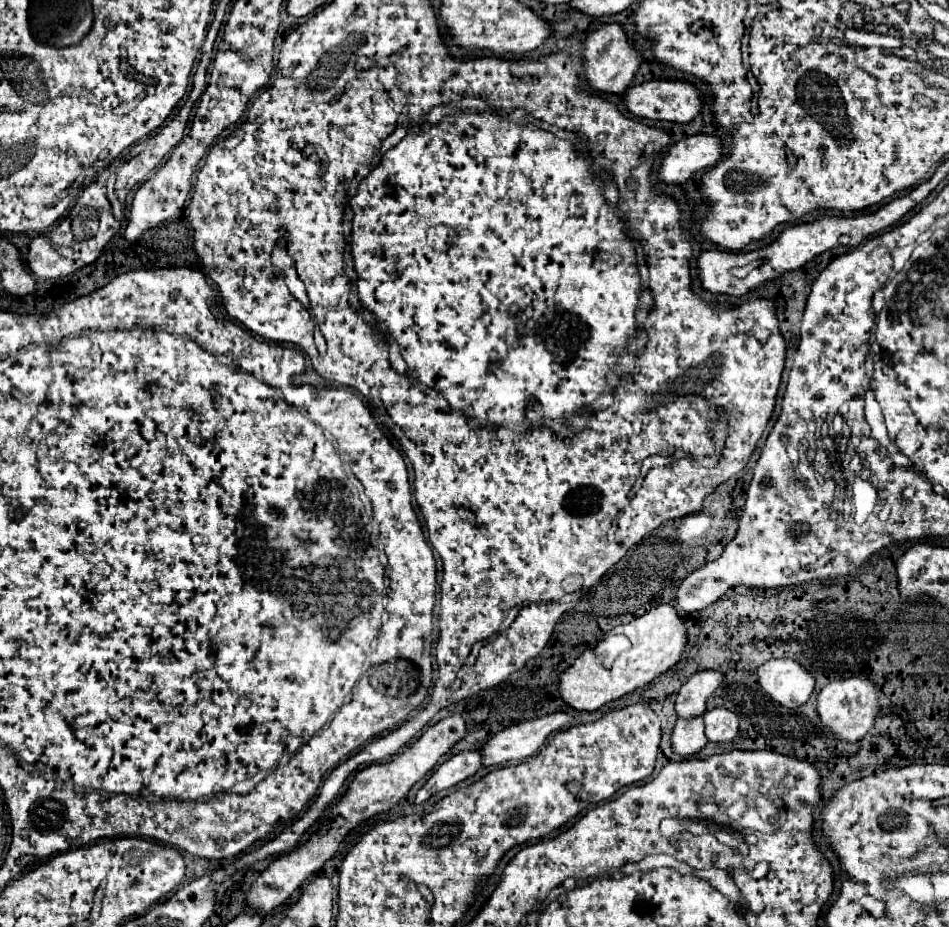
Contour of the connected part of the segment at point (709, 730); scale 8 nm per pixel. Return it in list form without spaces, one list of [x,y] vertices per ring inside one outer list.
[[[716,707],[704,713],[704,727],[708,741],[728,743],[738,735],[738,717],[724,707]]]

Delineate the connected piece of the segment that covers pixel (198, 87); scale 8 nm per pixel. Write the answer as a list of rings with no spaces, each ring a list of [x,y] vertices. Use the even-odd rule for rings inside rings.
[[[198,65],[198,71],[194,73],[194,77],[192,77],[192,91],[190,91],[190,99],[188,99],[188,103],[186,103],[186,107],[184,107],[184,111],[186,113],[190,113],[192,111],[192,103],[202,95],[202,91],[206,89],[206,67],[208,65],[204,65],[204,69],[202,69],[202,65]]]

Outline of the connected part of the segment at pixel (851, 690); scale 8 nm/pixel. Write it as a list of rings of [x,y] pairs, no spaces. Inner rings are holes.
[[[850,677],[850,679],[838,679],[834,683],[828,683],[816,699],[816,711],[820,715],[822,725],[840,741],[844,743],[856,743],[860,741],[874,725],[880,705],[878,705],[878,691],[870,681],[864,677]]]

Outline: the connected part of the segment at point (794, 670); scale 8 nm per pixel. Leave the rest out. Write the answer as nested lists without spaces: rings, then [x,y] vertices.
[[[770,659],[758,667],[758,681],[782,707],[796,709],[808,701],[814,689],[814,679],[794,659]]]

